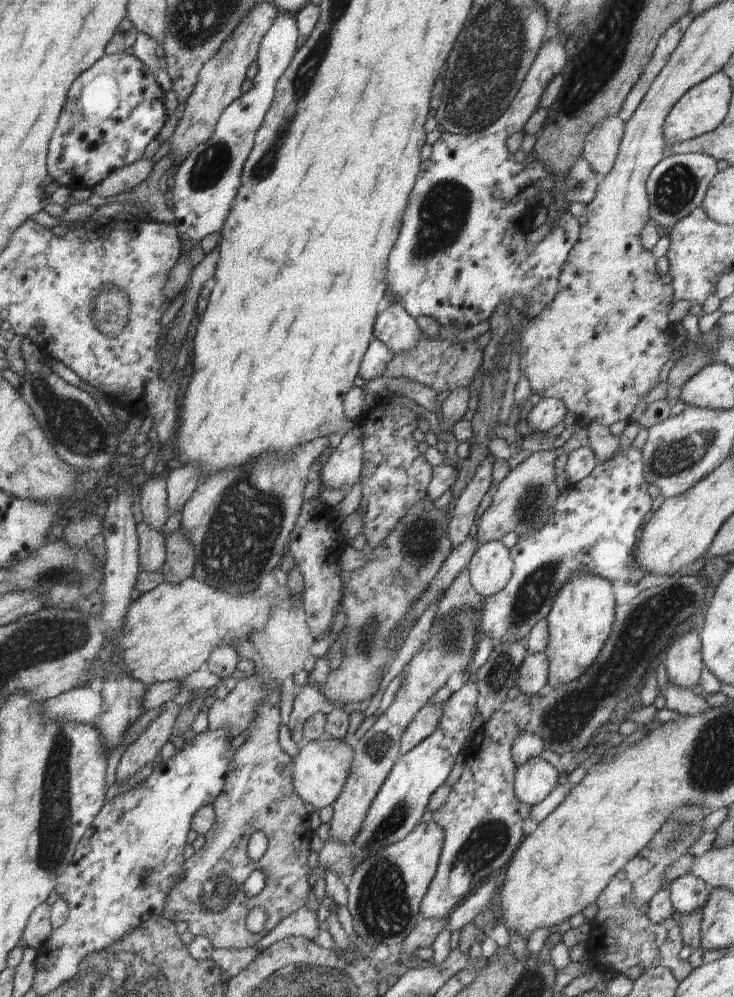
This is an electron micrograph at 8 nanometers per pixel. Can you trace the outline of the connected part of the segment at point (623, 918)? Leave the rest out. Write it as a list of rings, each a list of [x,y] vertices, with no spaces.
[[[696,806],[672,812],[670,820],[666,820],[662,824],[662,828],[660,828],[659,832],[656,832],[654,838],[634,858],[630,858],[624,864],[624,868],[620,868],[620,872],[616,872],[616,875],[612,876],[612,880],[606,884],[606,888],[600,892],[600,896],[596,900],[598,914],[596,914],[596,917],[592,921],[592,934],[586,942],[589,949],[586,959],[590,960],[594,969],[599,973],[610,976],[615,972],[627,974],[635,967],[644,971],[648,968],[662,966],[663,968],[668,968],[678,981],[682,981],[684,978],[690,976],[690,972],[694,968],[679,956],[684,946],[680,928],[678,930],[656,930],[654,924],[651,924],[648,920],[646,910],[648,910],[650,900],[663,888],[663,885],[667,885],[664,874],[666,874],[668,866],[674,864],[676,860],[680,860],[682,856],[689,855],[688,850],[690,850],[690,846],[694,846],[696,840],[705,831],[710,831],[710,829],[704,830],[702,824],[704,824],[704,818],[712,812],[708,808],[696,808]]]

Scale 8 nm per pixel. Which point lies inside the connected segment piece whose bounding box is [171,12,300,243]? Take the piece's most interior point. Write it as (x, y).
(205, 186)

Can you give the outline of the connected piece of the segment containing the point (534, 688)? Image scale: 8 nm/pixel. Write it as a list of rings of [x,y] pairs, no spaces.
[[[545,652],[529,655],[518,670],[517,686],[526,696],[537,696],[548,688],[549,663]]]

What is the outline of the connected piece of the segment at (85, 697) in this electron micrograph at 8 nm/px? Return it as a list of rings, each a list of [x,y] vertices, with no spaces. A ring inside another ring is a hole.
[[[90,686],[75,687],[42,702],[42,712],[54,722],[94,722],[102,712],[102,694],[94,692]]]

